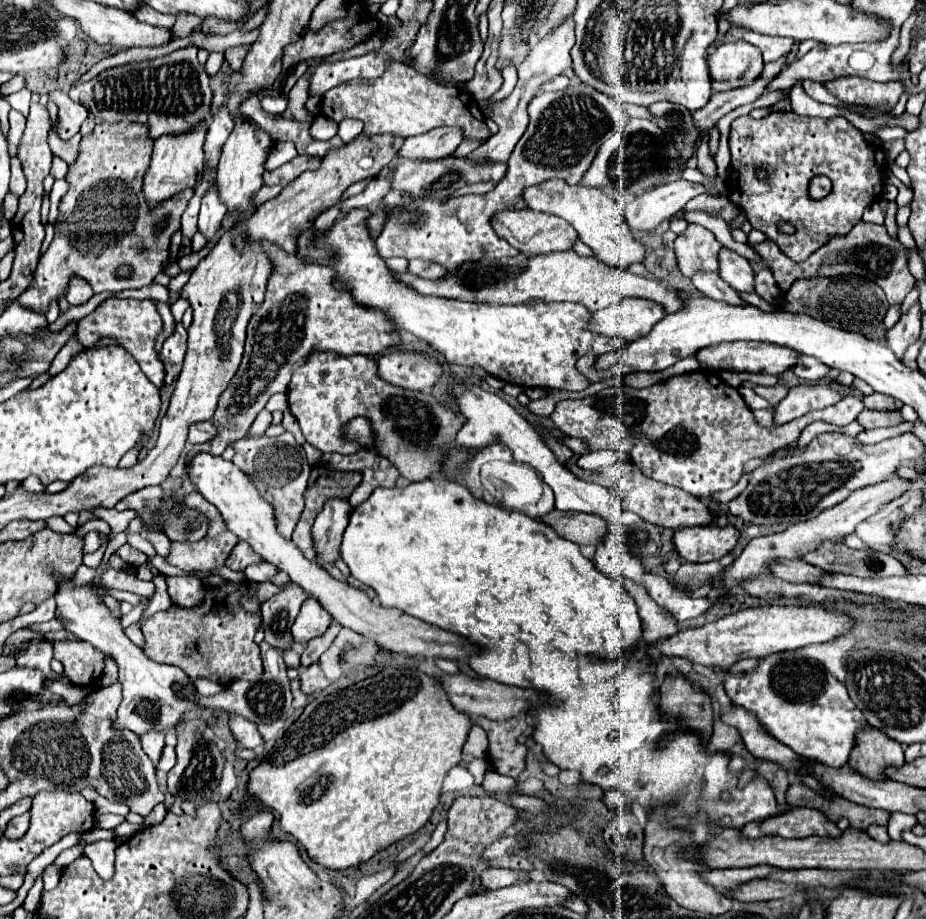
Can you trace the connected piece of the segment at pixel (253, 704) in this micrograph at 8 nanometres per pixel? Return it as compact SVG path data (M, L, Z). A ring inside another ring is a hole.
M262 643L262 663L264 663L264 675L260 681L236 681L226 691L214 695L214 697L202 697L196 695L196 701L200 701L200 707L212 707L212 709L226 709L232 711L256 725L266 725L276 719L288 717L292 713L292 693L290 693L290 679L286 675L286 663L278 649L272 649L268 643Z

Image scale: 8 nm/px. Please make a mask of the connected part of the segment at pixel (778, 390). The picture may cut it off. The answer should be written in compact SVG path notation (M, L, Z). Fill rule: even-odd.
M774 385L774 387L754 387L754 391L760 395L760 397L764 397L766 401L770 401L772 405L778 405L784 397L786 397L786 393L788 393L788 385Z

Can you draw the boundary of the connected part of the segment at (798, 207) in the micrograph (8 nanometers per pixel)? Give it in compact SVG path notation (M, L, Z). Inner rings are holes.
M774 113L766 115L758 121L746 117L738 117L732 121L730 129L730 175L728 175L728 197L730 201L744 209L748 215L748 221L754 229L762 231L768 239L776 241L788 257L794 261L804 261L808 253L816 251L830 235L844 235L848 233L860 219L868 205L872 205L876 199L882 197L884 179L886 179L886 155L880 149L880 169L876 161L878 149L870 145L864 135L844 117L834 119L820 119L820 117L802 117L796 113ZM764 167L768 171L766 181L758 181L756 175L750 169ZM814 175L826 175L832 181L832 191L824 199L812 199L808 193L810 179ZM778 223L790 223L796 227L796 232L791 235L783 234L778 229Z

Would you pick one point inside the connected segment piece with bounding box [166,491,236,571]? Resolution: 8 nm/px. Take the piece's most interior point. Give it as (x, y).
(211, 551)

